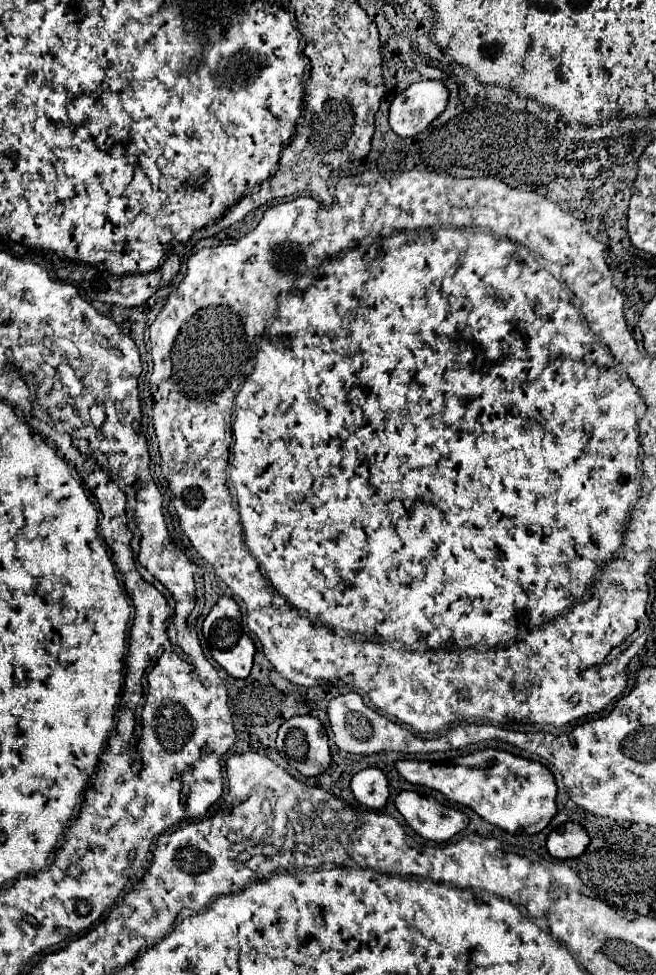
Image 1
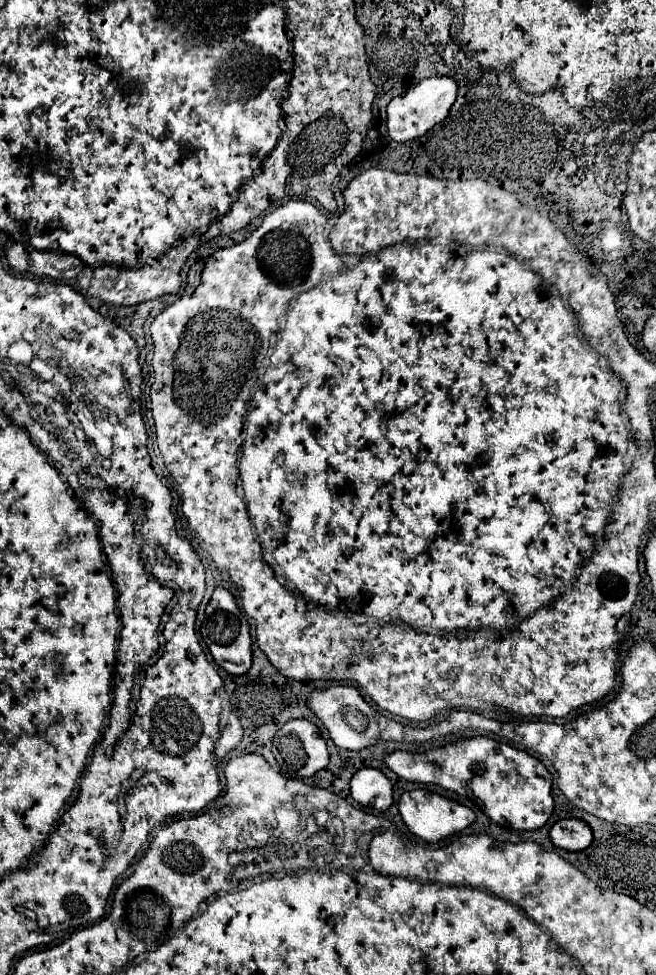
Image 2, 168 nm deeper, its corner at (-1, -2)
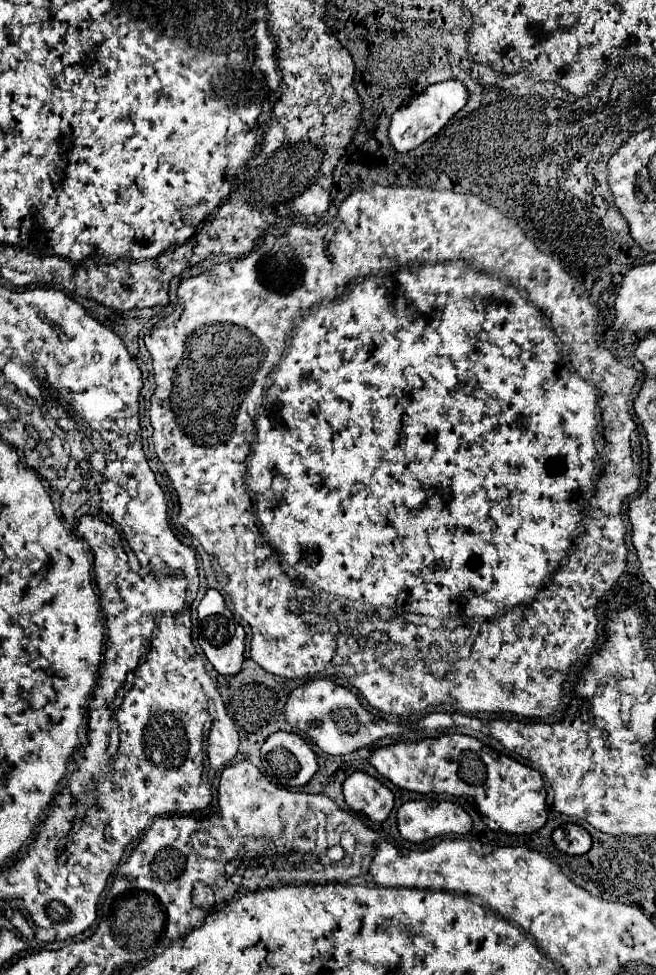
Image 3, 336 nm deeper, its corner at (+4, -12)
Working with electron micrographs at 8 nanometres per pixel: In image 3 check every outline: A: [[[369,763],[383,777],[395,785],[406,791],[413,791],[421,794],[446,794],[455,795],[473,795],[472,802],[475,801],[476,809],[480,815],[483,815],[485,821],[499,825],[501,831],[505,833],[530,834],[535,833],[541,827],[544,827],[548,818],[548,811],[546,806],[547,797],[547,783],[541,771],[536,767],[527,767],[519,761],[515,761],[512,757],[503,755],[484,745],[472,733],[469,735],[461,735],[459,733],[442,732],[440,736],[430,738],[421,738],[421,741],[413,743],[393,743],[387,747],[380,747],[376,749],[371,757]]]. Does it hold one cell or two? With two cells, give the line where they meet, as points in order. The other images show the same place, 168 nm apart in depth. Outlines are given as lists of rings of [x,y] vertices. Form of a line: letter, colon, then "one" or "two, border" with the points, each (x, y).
A: one

